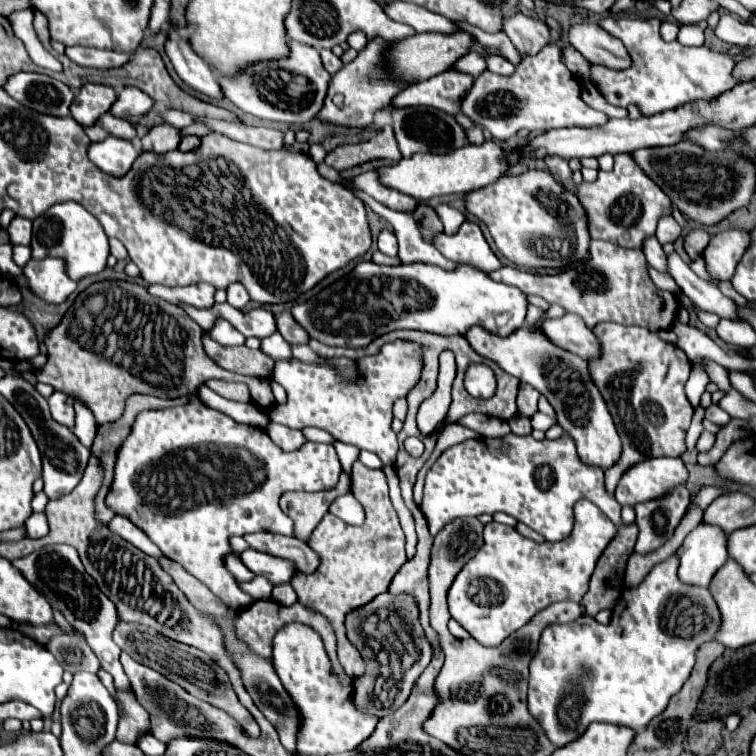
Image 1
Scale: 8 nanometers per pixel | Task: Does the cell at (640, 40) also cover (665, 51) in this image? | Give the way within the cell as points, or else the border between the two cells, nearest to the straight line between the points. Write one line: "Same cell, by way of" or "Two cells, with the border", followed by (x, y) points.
Same cell, by way of (654, 44)

